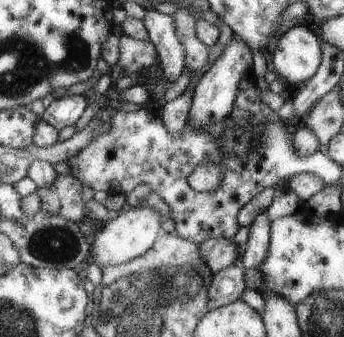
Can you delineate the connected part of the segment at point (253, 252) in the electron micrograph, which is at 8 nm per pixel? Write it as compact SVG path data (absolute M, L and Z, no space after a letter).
M265 211L259 212L248 226L246 249L239 263L244 269L259 267L266 256L270 236L270 220Z

